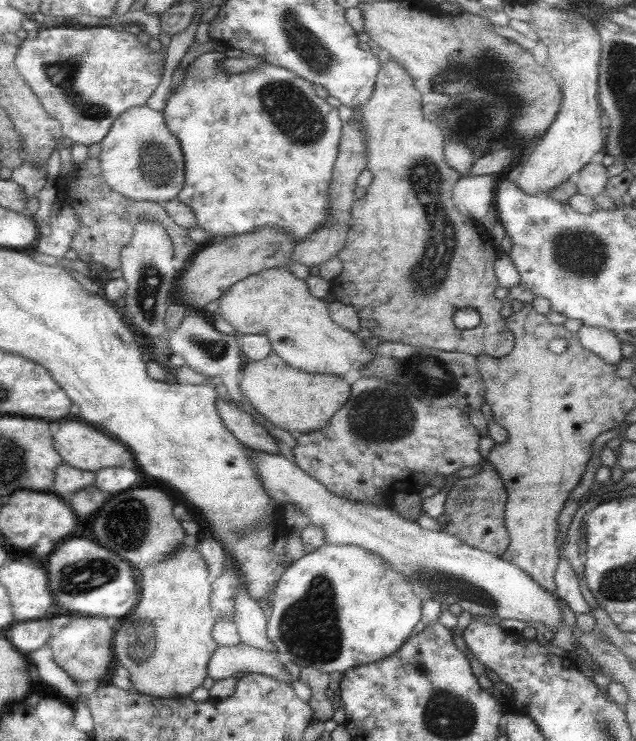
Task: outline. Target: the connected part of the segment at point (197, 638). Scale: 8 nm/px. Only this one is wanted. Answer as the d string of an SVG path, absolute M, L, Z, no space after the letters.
M181 544L181 546L179 546L179 550L174 553L173 557L170 557L165 561L157 562L157 564L153 564L151 566L145 566L138 570L137 583L138 601L131 609L131 612L128 612L127 616L119 621L121 626L119 626L117 630L114 630L111 641L111 647L113 650L112 656L114 657L115 665L120 665L122 668L127 670L131 686L133 686L133 688L135 688L138 693L141 693L141 695L169 698L177 698L177 696L188 696L192 690L195 690L195 688L199 688L199 686L201 686L203 678L207 676L207 662L211 656L211 653L215 650L215 647L217 647L217 644L215 644L211 638L211 627L213 627L213 623L215 623L216 616L215 611L213 611L213 607L211 607L209 604L211 580L207 572L207 566L205 566L205 562L203 562L201 556L198 555L197 547L185 546L184 544Z

